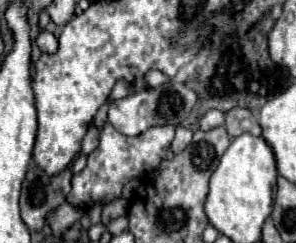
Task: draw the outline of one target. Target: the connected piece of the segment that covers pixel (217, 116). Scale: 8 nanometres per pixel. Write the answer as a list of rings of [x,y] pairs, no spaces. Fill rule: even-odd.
[[[209,110],[201,116],[199,124],[201,124],[201,130],[211,130],[215,126],[221,126],[225,122],[225,114],[221,110]]]

